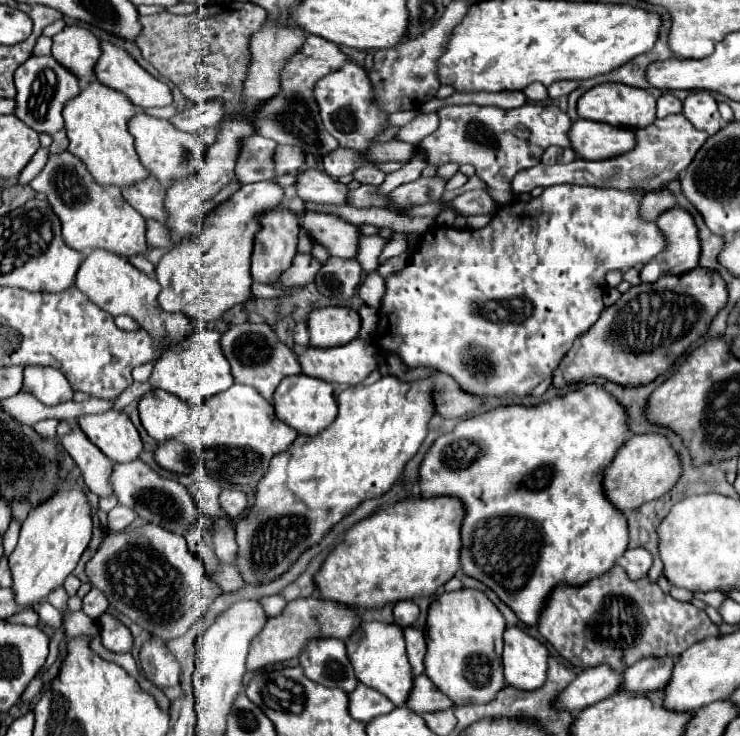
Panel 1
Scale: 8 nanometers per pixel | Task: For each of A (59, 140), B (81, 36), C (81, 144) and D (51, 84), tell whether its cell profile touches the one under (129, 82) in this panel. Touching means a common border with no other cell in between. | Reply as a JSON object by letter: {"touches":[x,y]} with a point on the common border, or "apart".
{"A":"apart","B":{"touches":[96,59]},"C":{"touches":[117,90]},"D":"apart"}

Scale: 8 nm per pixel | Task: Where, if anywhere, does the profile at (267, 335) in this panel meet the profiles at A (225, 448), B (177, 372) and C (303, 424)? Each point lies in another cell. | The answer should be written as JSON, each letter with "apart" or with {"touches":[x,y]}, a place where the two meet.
{"A":{"touches":[255,389]},"B":{"touches":[226,357]},"C":{"touches":[281,382]}}

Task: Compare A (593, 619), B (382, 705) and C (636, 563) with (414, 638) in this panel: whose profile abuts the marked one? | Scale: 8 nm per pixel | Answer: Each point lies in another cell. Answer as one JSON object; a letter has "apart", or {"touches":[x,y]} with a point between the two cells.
{"A":"apart","B":"apart","C":"apart"}

